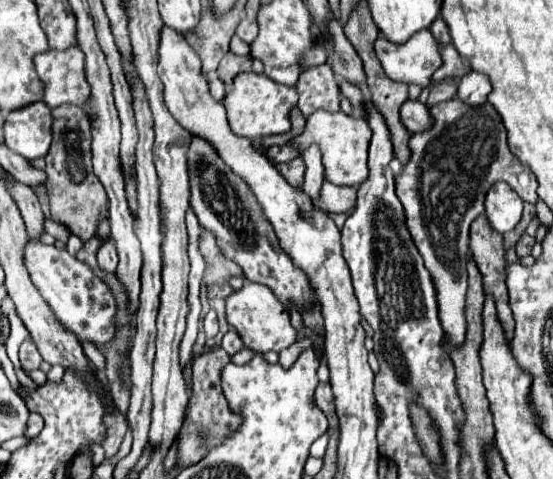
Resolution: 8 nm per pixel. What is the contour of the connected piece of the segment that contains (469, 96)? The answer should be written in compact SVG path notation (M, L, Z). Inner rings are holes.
M467 72L461 82L459 82L459 88L457 88L457 96L459 100L463 100L465 104L471 104L471 106L479 106L487 100L487 94L491 92L491 82L489 82L489 76L487 74L481 74L481 72Z

